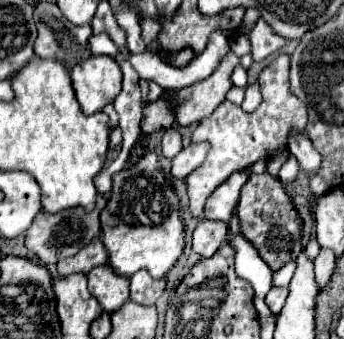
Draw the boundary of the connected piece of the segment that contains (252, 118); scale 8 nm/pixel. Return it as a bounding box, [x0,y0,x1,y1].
[186,56,308,218]

